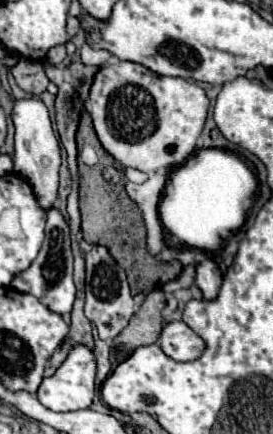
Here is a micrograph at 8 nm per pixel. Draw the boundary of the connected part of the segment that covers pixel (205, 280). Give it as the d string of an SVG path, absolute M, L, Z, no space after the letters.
M204 257L198 267L196 267L196 285L200 287L204 299L216 299L218 291L220 291L220 283L222 283L222 273L218 269L218 265Z

